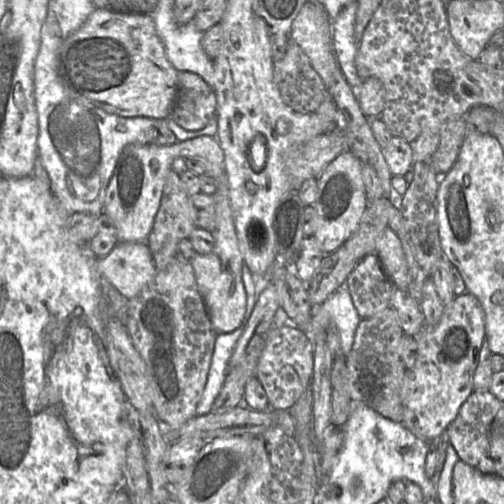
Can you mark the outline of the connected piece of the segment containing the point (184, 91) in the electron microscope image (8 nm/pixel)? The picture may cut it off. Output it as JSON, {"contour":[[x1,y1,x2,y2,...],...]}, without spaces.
{"contour":[[178,71,178,92,170,118,189,131,203,129,216,115,214,90,197,74]]}

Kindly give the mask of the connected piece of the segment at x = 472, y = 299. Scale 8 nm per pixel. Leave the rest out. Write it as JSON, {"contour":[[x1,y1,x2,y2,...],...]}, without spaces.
{"contour":[[466,292,461,296,455,297,455,299,444,308,443,315,440,321,431,327,427,327,426,324,423,330,414,336,418,344,418,357,414,366,411,369,407,369,405,375,402,380,402,401,404,406,404,418,403,418,403,425,412,432,416,437,430,442,433,441,446,433,447,428,451,425,451,423,456,419,462,405,467,401,469,396,474,391,474,383,473,377,475,370,478,366,479,359,480,359,480,351,483,345,483,342,486,338,486,328,485,328,485,312,480,303,480,301,471,293]]}

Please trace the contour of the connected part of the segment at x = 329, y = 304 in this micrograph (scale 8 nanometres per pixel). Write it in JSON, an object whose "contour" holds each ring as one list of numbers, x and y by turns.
{"contour":[[344,286,321,306,313,308,311,329,328,329,334,326,339,333,341,350,347,356,353,347,355,333,361,320,350,293]]}

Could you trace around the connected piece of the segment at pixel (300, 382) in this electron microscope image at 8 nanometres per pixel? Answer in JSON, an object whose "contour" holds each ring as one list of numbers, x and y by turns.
{"contour":[[292,324,274,327,267,333,255,376,261,383,270,405,275,411,287,411,310,387,314,370,314,346,310,334]]}

